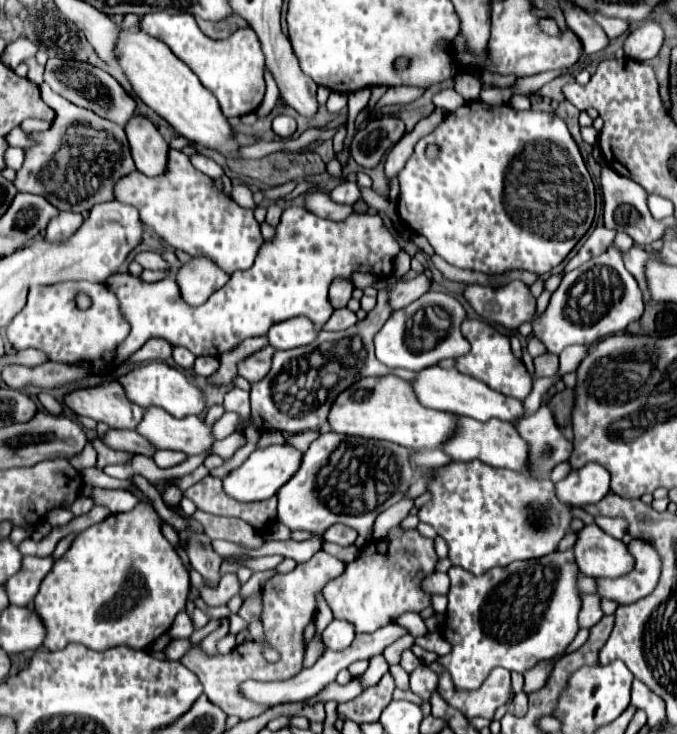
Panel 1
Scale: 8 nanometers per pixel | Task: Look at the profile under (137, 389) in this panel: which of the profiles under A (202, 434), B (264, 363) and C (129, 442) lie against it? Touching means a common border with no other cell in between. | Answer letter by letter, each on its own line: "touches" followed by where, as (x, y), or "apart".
A: touches (171, 413)
B: apart
C: apart

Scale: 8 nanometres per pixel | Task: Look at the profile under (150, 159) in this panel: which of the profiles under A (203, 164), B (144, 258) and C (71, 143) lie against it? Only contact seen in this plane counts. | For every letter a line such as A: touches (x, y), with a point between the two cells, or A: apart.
A: apart
B: apart
C: touches (130, 149)

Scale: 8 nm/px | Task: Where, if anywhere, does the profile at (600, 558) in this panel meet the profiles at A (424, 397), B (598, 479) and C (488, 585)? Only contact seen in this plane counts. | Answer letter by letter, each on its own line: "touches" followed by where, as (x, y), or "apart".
A: apart
B: apart
C: touches (576, 561)

